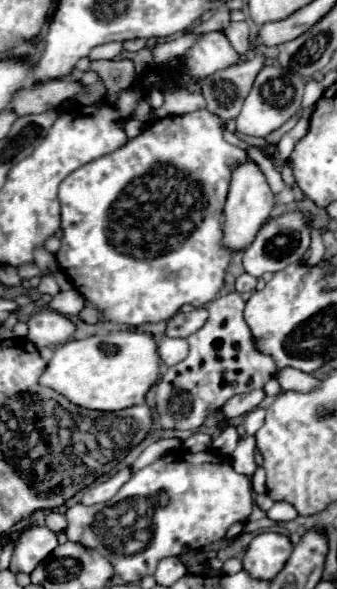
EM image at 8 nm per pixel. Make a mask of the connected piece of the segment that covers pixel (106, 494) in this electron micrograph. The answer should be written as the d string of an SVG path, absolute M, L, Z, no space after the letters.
M125 467L125 469L121 469L119 473L115 473L111 479L107 479L107 481L103 481L103 483L99 483L99 485L87 487L87 489L83 491L81 503L83 503L83 505L97 505L97 503L109 501L129 477L131 477L131 469Z

